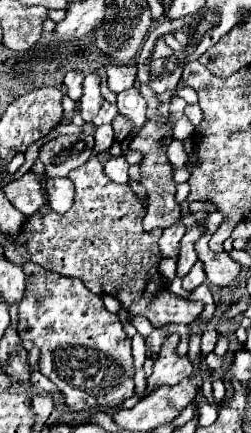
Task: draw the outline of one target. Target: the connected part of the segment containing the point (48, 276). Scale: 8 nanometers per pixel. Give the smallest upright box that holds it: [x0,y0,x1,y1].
[19,262,135,412]

